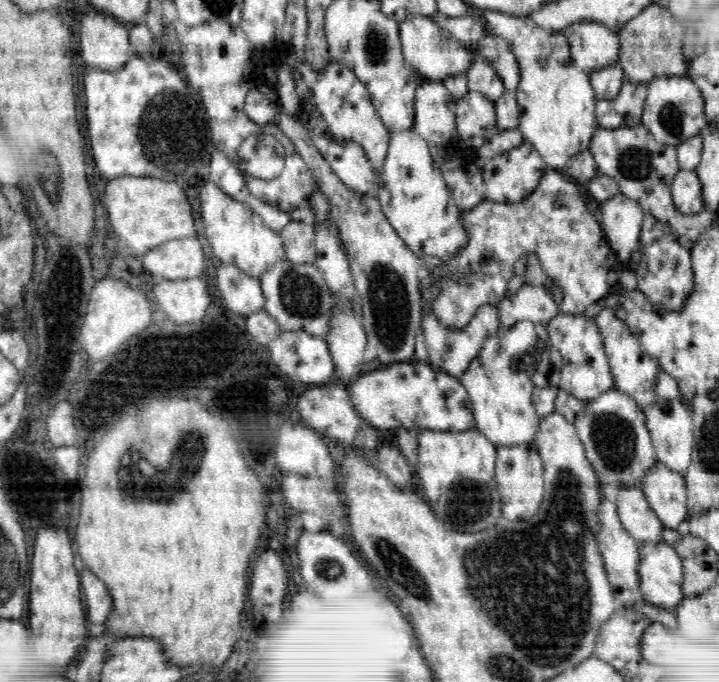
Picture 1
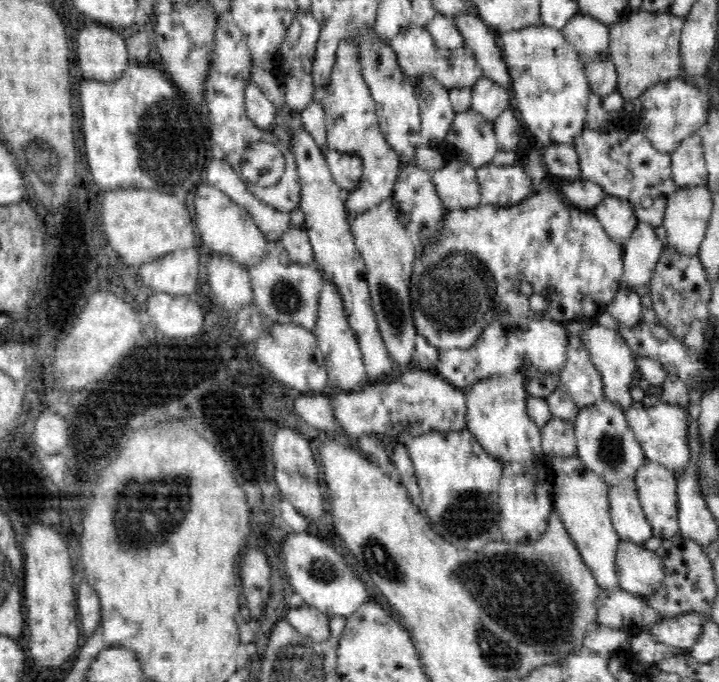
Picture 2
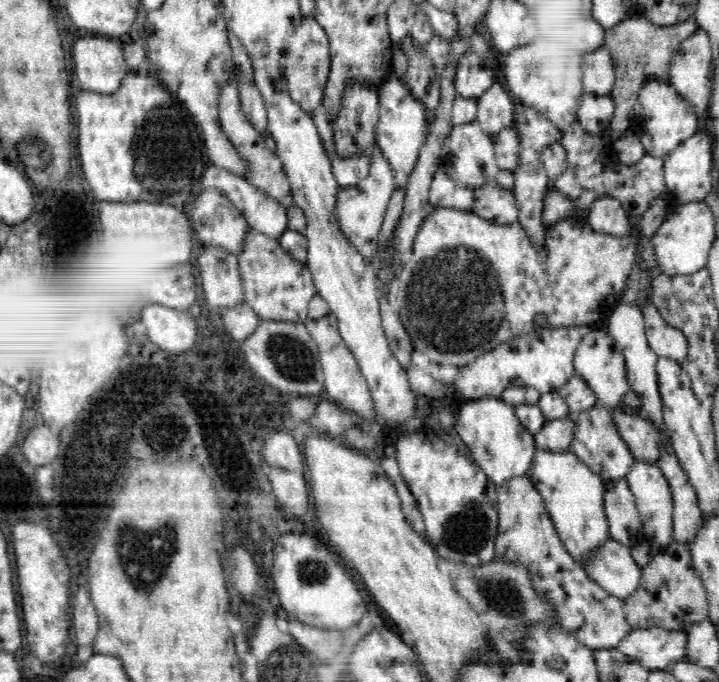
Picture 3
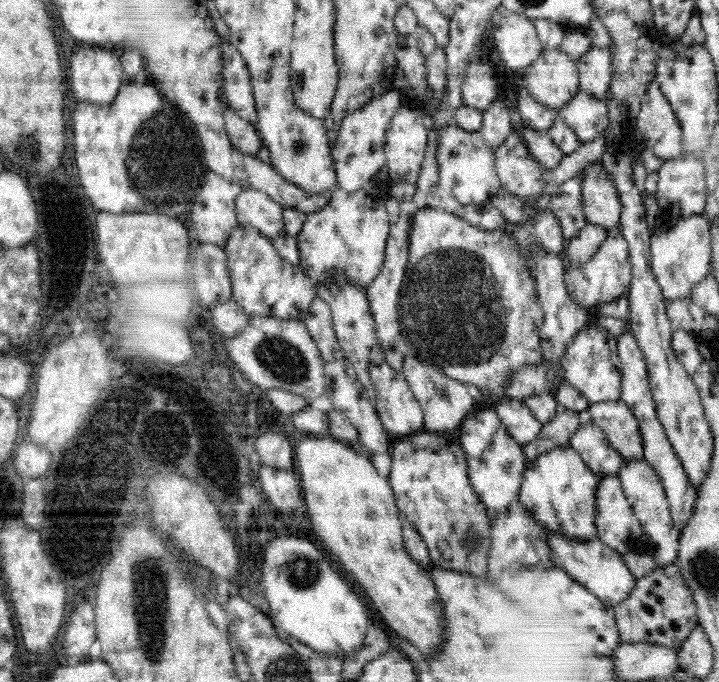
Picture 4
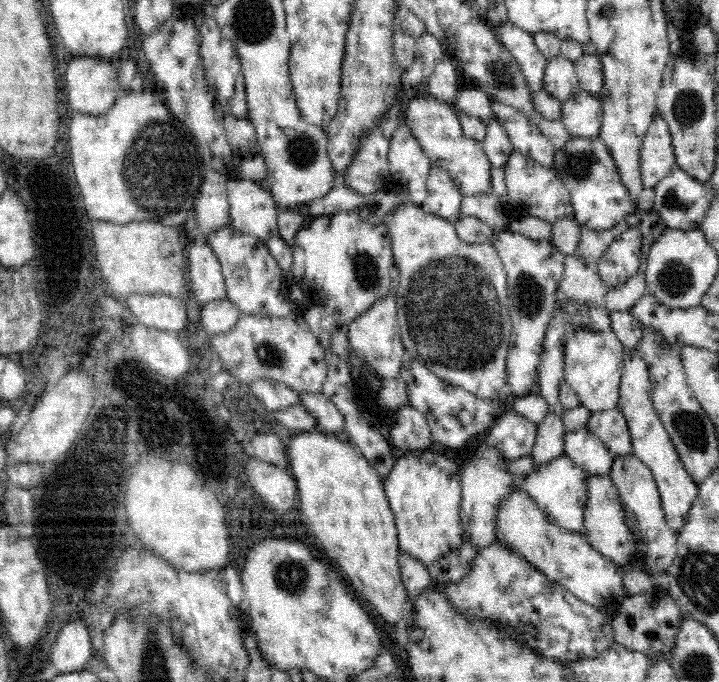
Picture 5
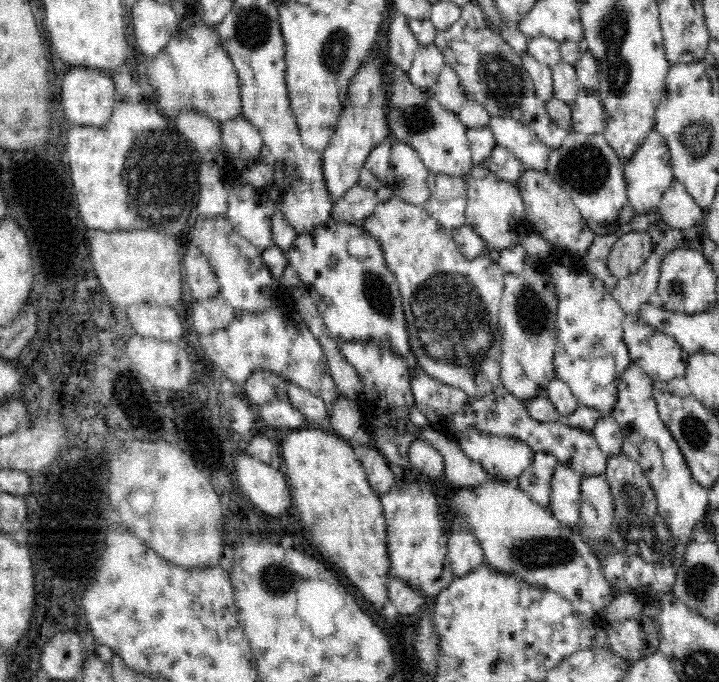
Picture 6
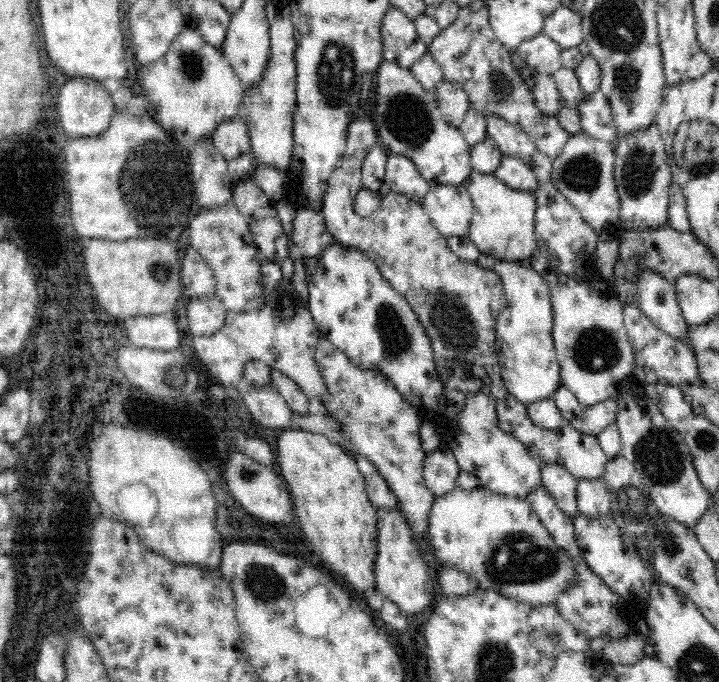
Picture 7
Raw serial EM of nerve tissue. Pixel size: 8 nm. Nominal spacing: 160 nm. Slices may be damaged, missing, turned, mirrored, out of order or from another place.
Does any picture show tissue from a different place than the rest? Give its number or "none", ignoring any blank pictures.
none

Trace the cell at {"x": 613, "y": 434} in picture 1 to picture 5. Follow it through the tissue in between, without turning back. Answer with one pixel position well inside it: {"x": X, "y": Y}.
{"x": 583, "y": 447}

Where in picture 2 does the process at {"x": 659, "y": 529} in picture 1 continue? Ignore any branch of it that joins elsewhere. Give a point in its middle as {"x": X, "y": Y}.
{"x": 625, "y": 509}

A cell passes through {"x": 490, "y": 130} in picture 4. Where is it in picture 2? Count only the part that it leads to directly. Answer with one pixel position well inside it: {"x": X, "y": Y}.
{"x": 490, "y": 100}

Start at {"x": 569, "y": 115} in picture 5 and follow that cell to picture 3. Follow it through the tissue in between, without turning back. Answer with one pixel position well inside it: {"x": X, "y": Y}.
{"x": 595, "y": 112}

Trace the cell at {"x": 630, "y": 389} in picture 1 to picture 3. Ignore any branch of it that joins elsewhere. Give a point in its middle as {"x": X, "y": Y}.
{"x": 599, "y": 361}

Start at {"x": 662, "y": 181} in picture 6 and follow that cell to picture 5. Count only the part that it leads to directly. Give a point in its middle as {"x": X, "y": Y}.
{"x": 657, "y": 160}

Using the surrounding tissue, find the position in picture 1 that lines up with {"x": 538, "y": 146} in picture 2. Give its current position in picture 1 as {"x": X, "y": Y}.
{"x": 538, "y": 146}

